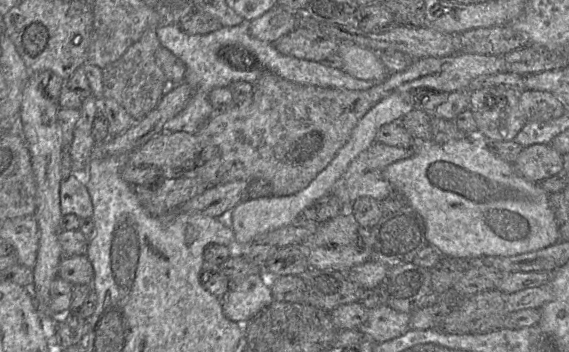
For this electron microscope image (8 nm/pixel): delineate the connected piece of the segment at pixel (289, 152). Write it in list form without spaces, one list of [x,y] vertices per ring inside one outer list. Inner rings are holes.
[[[456,53],[454,55],[445,57],[427,57],[415,59],[414,62],[404,71],[397,73],[390,73],[388,77],[381,83],[377,83],[375,86],[363,90],[354,91],[337,88],[325,88],[311,85],[301,85],[291,81],[288,81],[268,70],[261,70],[260,77],[252,84],[253,96],[251,102],[245,102],[243,104],[234,105],[226,111],[216,112],[214,116],[196,133],[198,139],[200,139],[200,153],[196,166],[190,171],[186,172],[181,177],[190,177],[200,179],[203,182],[211,186],[224,184],[236,180],[247,180],[263,178],[270,182],[272,185],[272,195],[274,196],[288,196],[299,192],[304,189],[321,171],[323,171],[328,164],[333,160],[337,152],[346,144],[349,140],[353,129],[360,121],[360,119],[379,101],[394,94],[410,94],[415,89],[428,89],[443,93],[452,93],[457,91],[466,91],[469,84],[476,78],[484,75],[492,75],[497,73],[506,72],[506,62],[503,56],[492,55],[479,55],[479,54],[466,54]]]

